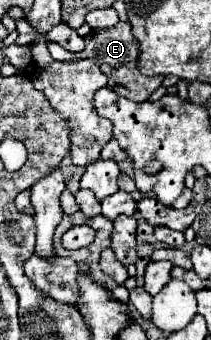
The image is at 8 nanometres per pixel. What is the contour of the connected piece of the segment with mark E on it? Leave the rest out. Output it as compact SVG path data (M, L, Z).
M118 22L116 26L104 28L104 30L92 30L84 40L86 40L86 48L80 54L72 54L64 48L58 48L58 44L48 44L48 50L50 50L52 58L58 62L72 62L72 60L78 59L96 60L100 70L108 76L108 86L116 94L120 94L128 100L134 100L134 102L148 100L148 96L156 88L162 86L162 80L164 80L162 76L146 78L140 74L140 70L138 70L138 46L136 46L136 38L132 36L132 28L128 22Z

